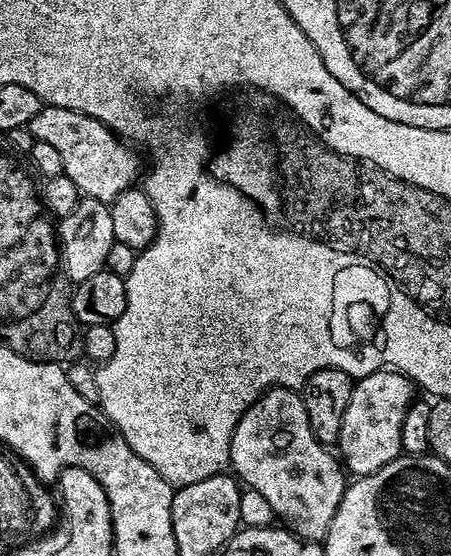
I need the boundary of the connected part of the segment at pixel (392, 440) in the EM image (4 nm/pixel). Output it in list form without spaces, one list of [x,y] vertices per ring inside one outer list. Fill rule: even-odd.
[[[380,369],[353,384],[350,403],[346,403],[346,415],[342,415],[338,442],[339,456],[349,474],[365,477],[401,456],[402,419],[406,419],[406,411],[412,406],[412,389],[414,382],[395,369]]]

